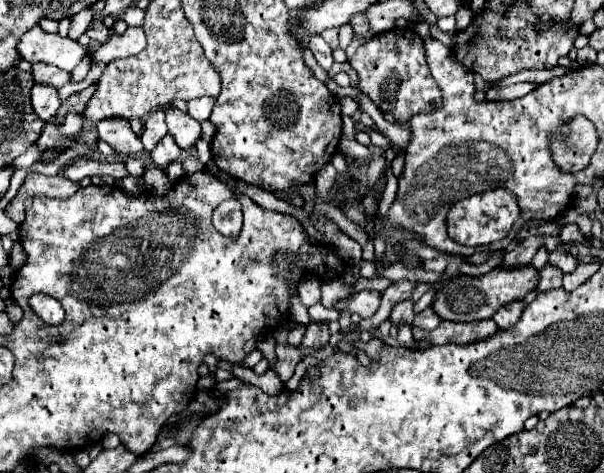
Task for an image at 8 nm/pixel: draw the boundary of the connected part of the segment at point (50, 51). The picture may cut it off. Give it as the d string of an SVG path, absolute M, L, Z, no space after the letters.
M39 25L25 33L17 51L21 59L31 63L49 63L63 71L73 71L73 67L89 53L87 47L81 47L67 37L59 37L57 33L45 33Z

